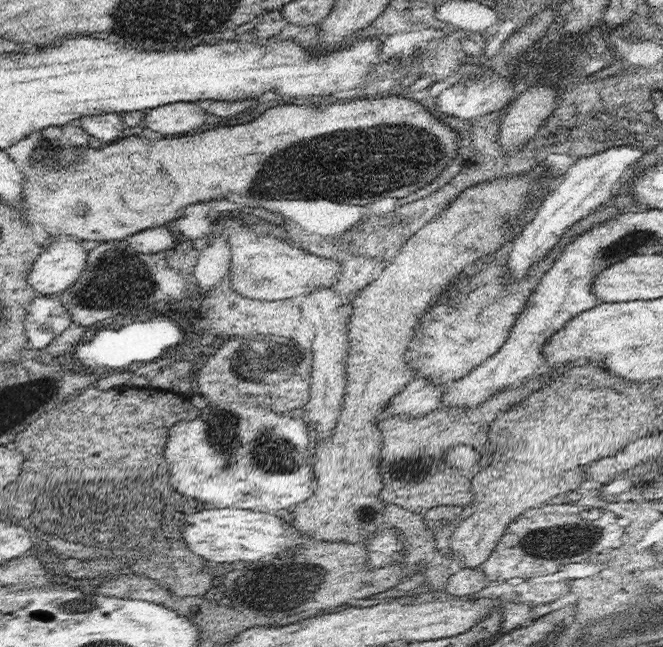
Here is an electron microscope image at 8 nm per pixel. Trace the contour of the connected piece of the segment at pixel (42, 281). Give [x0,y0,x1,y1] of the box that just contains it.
[27,238,87,296]

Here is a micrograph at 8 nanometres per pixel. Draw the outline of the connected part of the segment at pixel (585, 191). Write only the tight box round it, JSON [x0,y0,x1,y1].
[509,146,643,280]

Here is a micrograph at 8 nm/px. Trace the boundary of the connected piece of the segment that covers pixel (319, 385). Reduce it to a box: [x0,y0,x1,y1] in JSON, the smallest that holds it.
[301,288,349,436]

